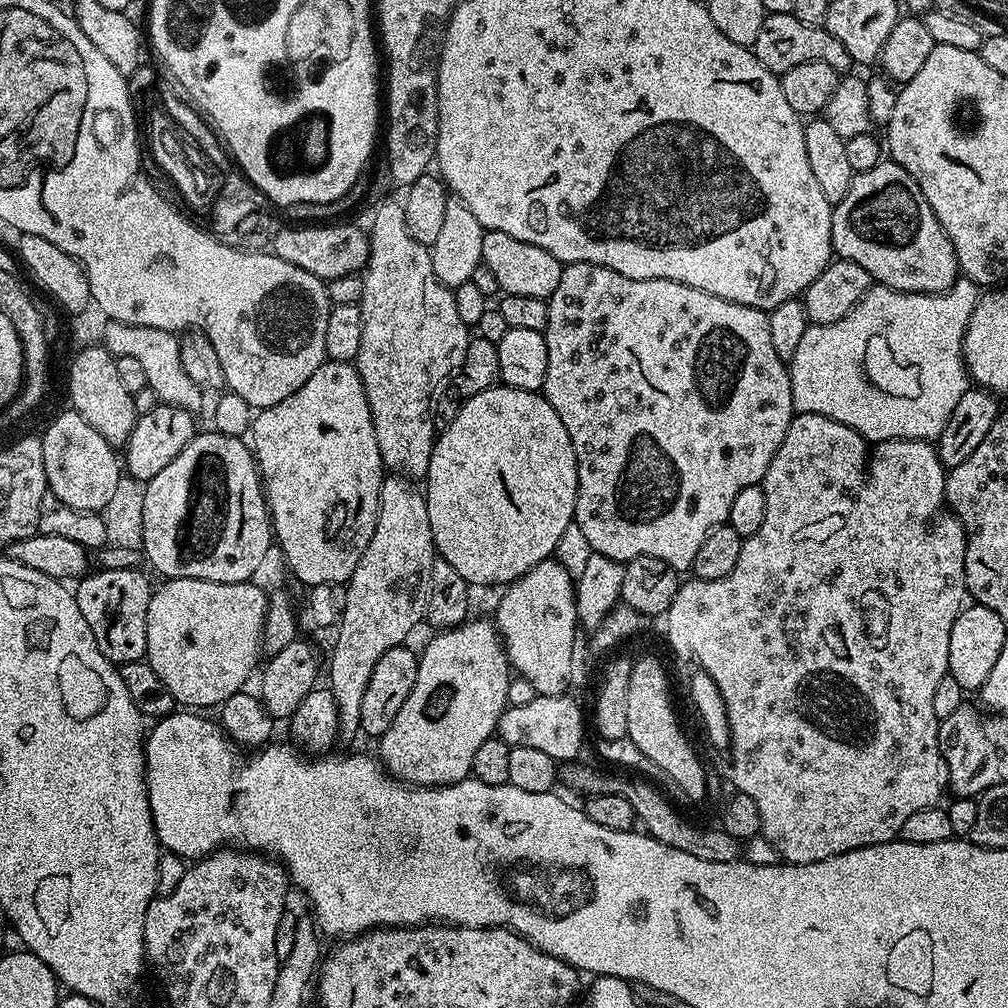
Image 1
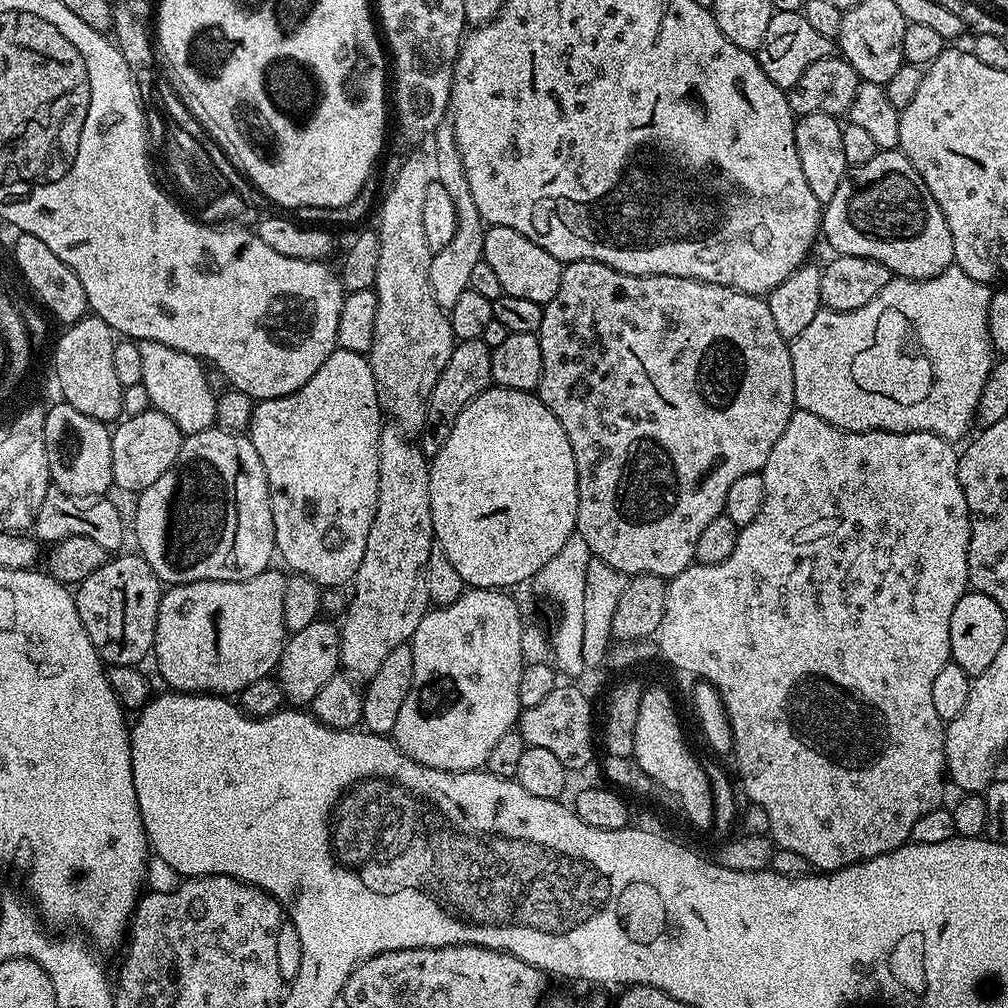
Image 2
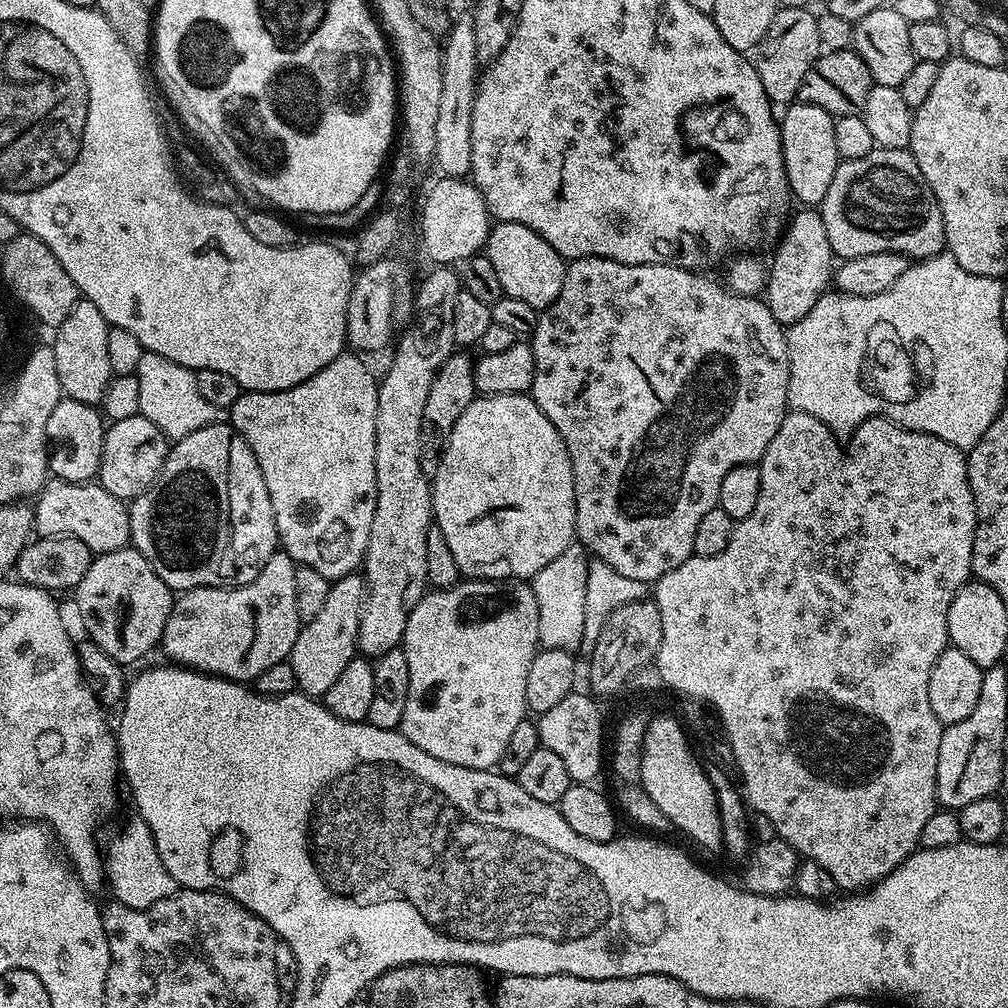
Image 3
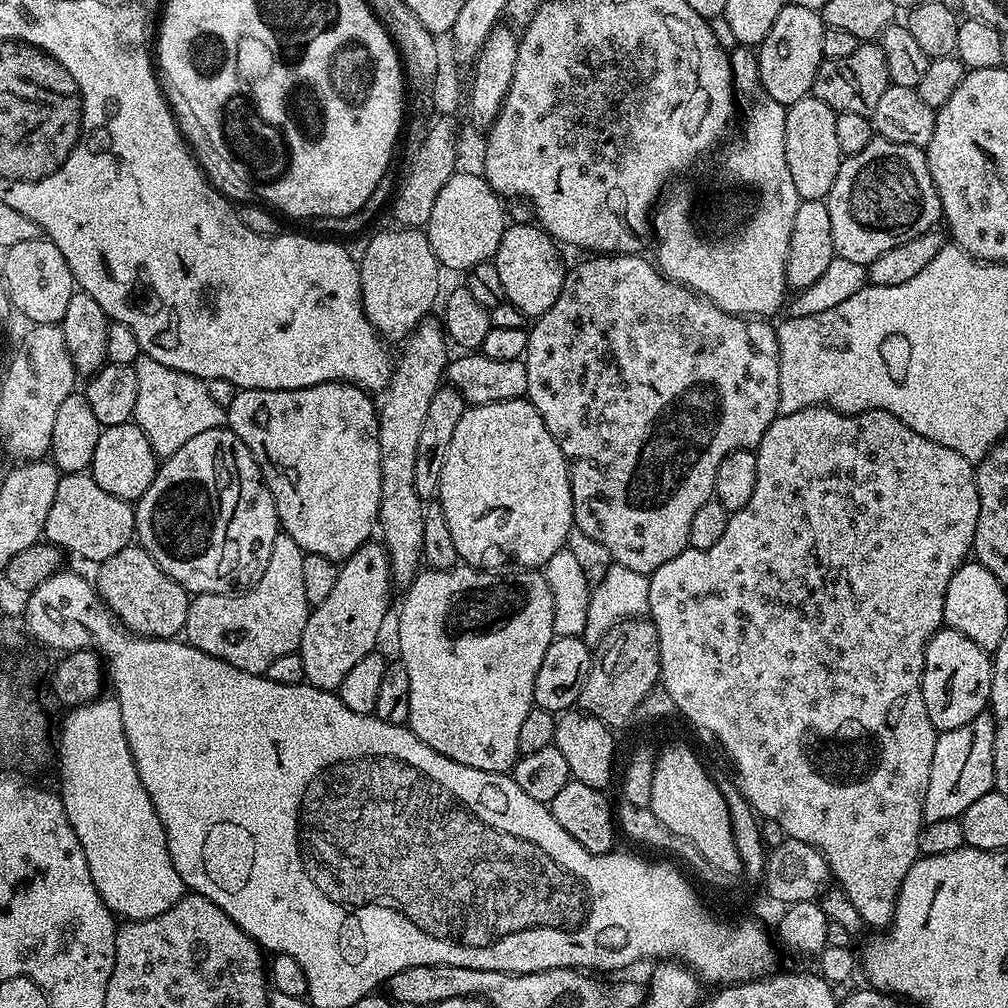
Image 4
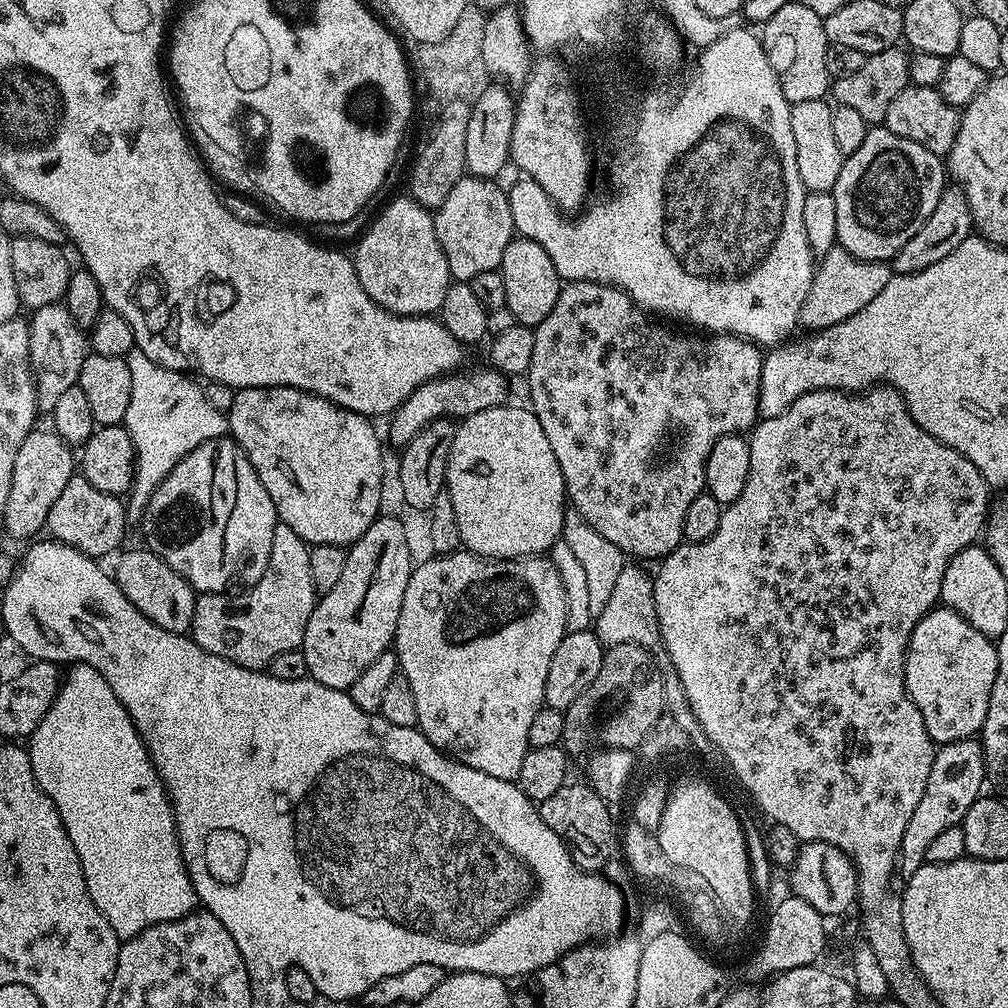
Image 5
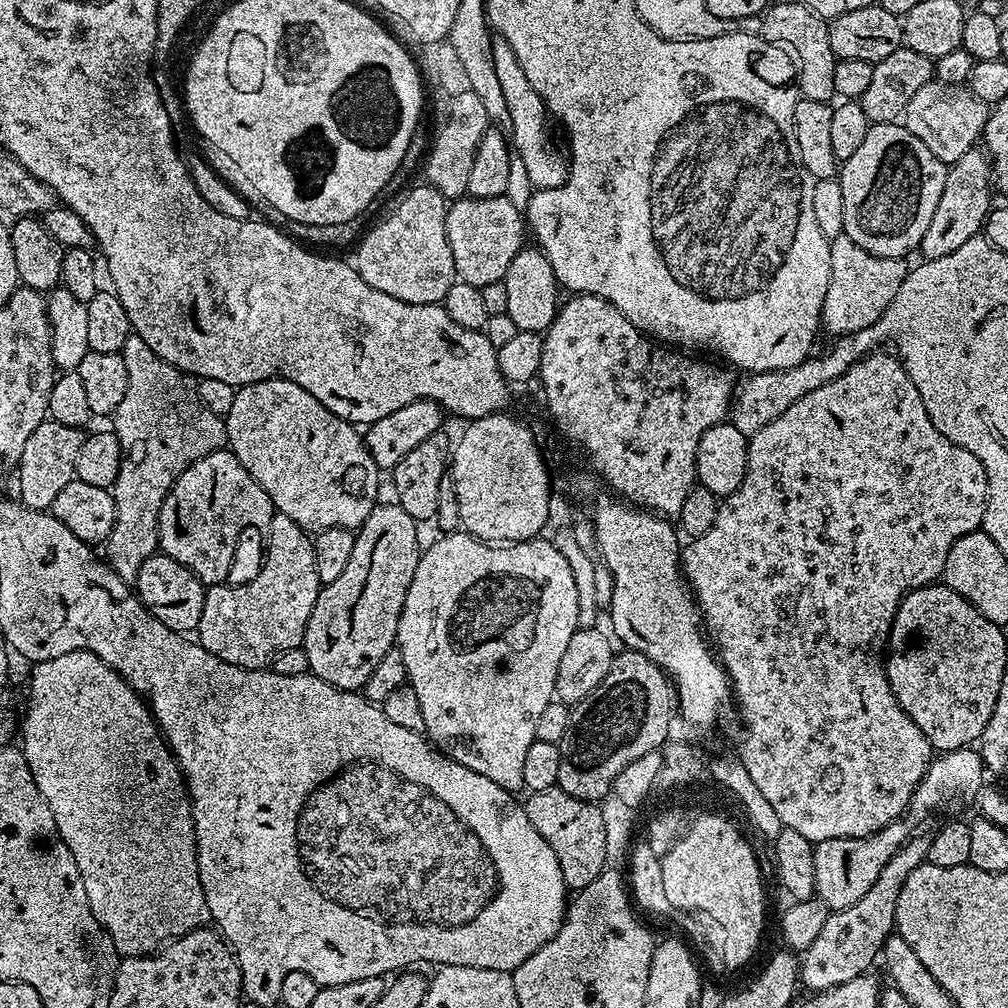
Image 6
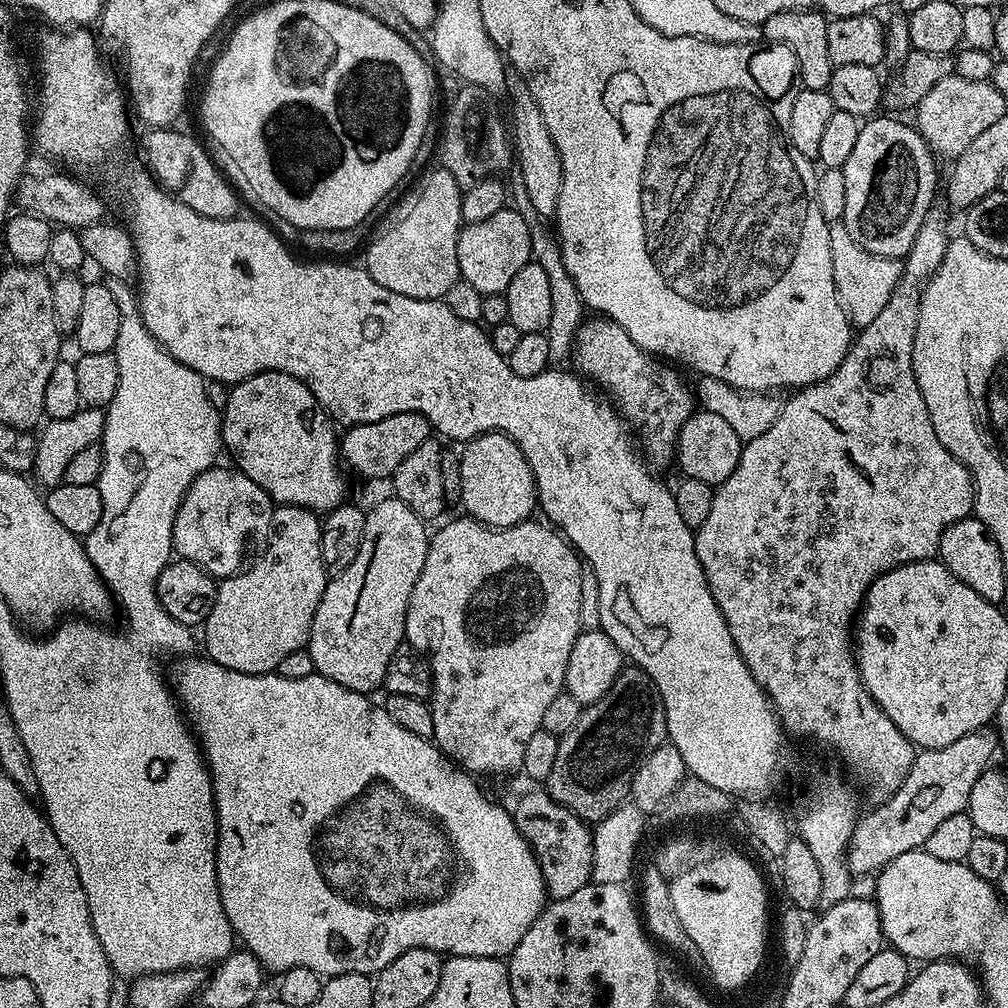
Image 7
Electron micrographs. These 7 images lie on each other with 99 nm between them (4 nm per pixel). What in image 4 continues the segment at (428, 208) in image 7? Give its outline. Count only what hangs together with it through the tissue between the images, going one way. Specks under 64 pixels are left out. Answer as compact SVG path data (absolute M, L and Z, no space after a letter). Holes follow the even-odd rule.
M391 226L385 232L380 232L364 248L364 257L359 257L360 269L360 304L372 329L379 332L385 341L403 341L420 325L421 320L429 315L432 303L441 295L440 275L442 269L436 261L434 250L430 246L427 235L419 228L401 228Z

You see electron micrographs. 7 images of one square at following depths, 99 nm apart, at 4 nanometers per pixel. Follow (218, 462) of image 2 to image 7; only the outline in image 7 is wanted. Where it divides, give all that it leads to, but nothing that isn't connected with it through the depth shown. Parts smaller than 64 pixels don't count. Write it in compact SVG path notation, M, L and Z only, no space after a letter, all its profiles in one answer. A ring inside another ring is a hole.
M232 466L220 467L209 468L190 485L178 506L172 531L175 555L194 562L213 578L234 576L241 571L248 535L259 528L271 529L274 507L272 499L244 472Z

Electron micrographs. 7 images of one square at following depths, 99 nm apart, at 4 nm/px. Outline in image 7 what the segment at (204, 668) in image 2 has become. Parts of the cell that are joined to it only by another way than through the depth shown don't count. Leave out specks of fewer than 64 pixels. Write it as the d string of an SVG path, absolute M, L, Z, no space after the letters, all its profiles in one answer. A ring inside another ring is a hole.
M293 504L273 507L273 536L268 540L268 549L252 565L249 563L234 576L223 577L216 585L214 606L202 625L204 648L208 651L205 652L207 659L218 662L230 670L263 676L275 673L278 662L282 662L286 654L294 654L294 650L307 645L318 602L322 602L324 587L330 579L330 573L322 562L321 523L321 517L309 508L299 508Z

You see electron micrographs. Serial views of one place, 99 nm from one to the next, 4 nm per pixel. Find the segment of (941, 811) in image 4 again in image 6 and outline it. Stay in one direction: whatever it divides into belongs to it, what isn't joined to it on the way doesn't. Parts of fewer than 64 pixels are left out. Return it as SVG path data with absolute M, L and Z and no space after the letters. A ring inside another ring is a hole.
M924 838L922 840L916 839L909 839L908 843L894 854L894 858L890 858L890 862L886 862L886 866L882 866L882 874L878 874L878 882L874 882L874 886L870 886L870 890L866 890L866 894L862 894L862 898L858 898L858 902L854 902L852 906L829 911L818 938L814 938L814 942L810 942L810 946L798 960L798 980L803 987L804 984L808 987L807 991L809 993L821 992L830 986L838 986L842 982L850 982L850 978L858 978L865 975L871 969L868 967L875 960L877 963L884 946L884 939L893 935L894 932L892 923L896 920L896 908L898 912L898 903L902 898L900 890L908 875L918 865L925 863L928 859L928 840Z

